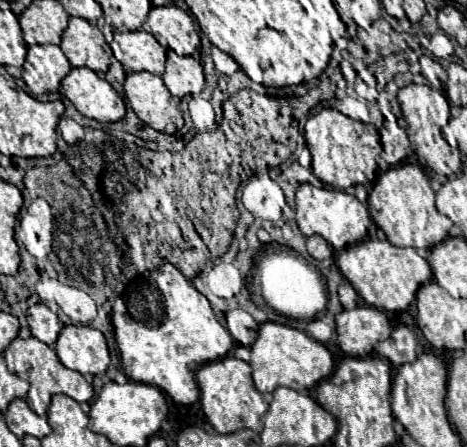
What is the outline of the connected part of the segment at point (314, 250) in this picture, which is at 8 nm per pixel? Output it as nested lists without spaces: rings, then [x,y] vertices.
[[[318,235],[306,239],[306,249],[308,249],[308,253],[310,253],[314,259],[318,259],[318,261],[322,261],[322,259],[326,259],[326,257],[332,257],[332,253],[334,253],[332,247],[328,245],[328,241],[326,241],[324,237],[318,237]]]

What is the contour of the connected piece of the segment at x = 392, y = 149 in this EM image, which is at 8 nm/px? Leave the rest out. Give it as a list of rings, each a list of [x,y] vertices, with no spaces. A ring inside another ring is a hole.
[[[382,107],[380,113],[384,115],[384,123],[382,123],[382,129],[380,129],[380,145],[382,145],[382,153],[380,157],[388,163],[388,165],[398,165],[404,157],[406,157],[406,151],[408,151],[408,135],[404,129],[398,127],[396,123],[396,115],[392,113],[392,109],[388,107]]]

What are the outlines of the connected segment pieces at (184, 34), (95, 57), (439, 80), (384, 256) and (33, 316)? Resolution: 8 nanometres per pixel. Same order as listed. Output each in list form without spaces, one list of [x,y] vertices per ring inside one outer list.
[[[164,5],[164,7],[152,7],[152,11],[150,11],[150,15],[148,15],[148,19],[146,19],[146,29],[164,45],[164,41],[166,41],[166,45],[168,45],[168,49],[172,49],[174,53],[178,53],[178,55],[194,55],[194,53],[198,53],[198,49],[200,49],[200,35],[198,35],[198,29],[196,29],[196,23],[194,23],[194,19],[186,13],[186,11],[182,11],[180,7],[176,7],[176,5]]]
[[[70,17],[60,47],[72,67],[88,67],[96,73],[106,73],[110,57],[104,45],[106,41],[98,27],[80,17]]]
[[[426,55],[420,57],[420,65],[422,65],[422,75],[428,79],[428,83],[434,89],[442,91],[446,87],[446,79],[448,79],[446,77],[446,69],[440,63],[436,63],[430,57],[426,57]]]
[[[362,241],[356,245],[346,247],[338,253],[336,265],[340,267],[342,275],[350,281],[362,299],[376,309],[382,311],[404,311],[416,299],[418,287],[432,279],[432,269],[426,259],[422,259],[416,249],[408,247],[394,247],[388,241]]]
[[[38,303],[38,305],[32,305],[28,309],[26,319],[28,319],[30,331],[32,331],[32,335],[36,339],[40,339],[46,345],[54,345],[56,343],[62,325],[60,325],[58,315],[54,311],[50,311],[46,305]]]

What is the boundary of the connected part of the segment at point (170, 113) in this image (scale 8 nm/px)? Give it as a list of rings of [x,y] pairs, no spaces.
[[[148,71],[130,73],[124,81],[124,95],[134,113],[160,133],[176,133],[182,129],[180,99],[172,97],[158,75]]]

